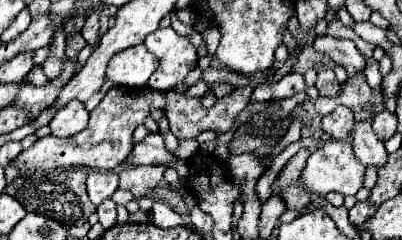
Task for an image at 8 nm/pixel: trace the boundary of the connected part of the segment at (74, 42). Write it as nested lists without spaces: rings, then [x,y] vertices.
[[[81,33],[73,34],[67,39],[66,43],[66,55],[68,58],[73,59],[77,63],[77,71],[83,66],[78,62],[77,56],[79,52],[86,46],[87,42],[81,35]]]

